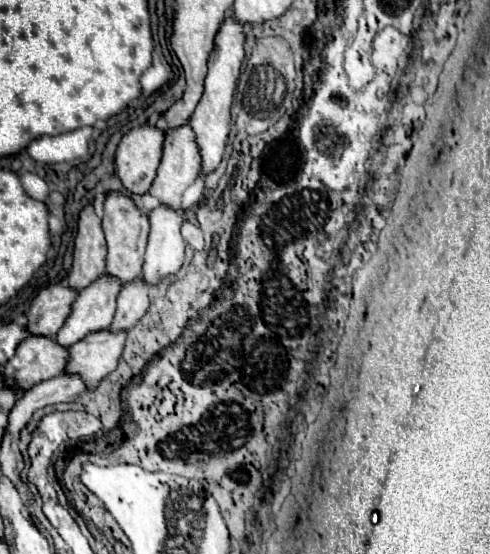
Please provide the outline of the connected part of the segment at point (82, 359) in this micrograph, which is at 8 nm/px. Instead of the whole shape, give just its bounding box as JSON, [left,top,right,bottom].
[66,332,126,388]

